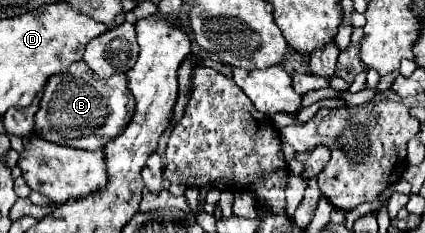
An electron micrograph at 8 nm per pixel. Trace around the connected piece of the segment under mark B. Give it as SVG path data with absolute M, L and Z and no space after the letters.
M76 61L64 73L52 75L48 79L44 97L40 101L40 109L36 113L34 135L42 137L46 141L58 143L58 145L66 145L66 147L102 149L106 145L106 141L112 141L114 137L118 137L118 133L122 133L122 129L130 123L132 115L134 115L134 97L128 91L126 75L114 75L110 79L100 79L100 77L94 77L94 73L90 73L90 69L84 61Z

